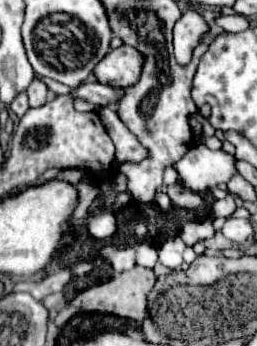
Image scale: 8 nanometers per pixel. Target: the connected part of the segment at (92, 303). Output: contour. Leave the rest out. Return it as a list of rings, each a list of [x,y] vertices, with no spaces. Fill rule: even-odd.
[[[135,265],[129,271],[121,271],[121,273],[113,273],[111,279],[103,281],[103,283],[95,283],[83,291],[79,291],[55,317],[55,325],[63,327],[73,315],[77,313],[85,313],[85,311],[97,311],[97,313],[113,313],[125,319],[133,319],[133,321],[143,321],[147,317],[147,293],[153,289],[155,285],[155,275],[153,269]]]

